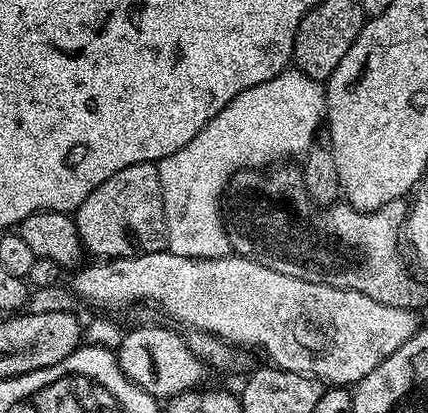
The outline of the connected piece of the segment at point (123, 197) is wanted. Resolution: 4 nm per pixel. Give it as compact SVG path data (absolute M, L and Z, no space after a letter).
M132 164L110 176L82 201L74 218L83 248L97 258L113 259L163 252L167 248L167 223L157 164Z

